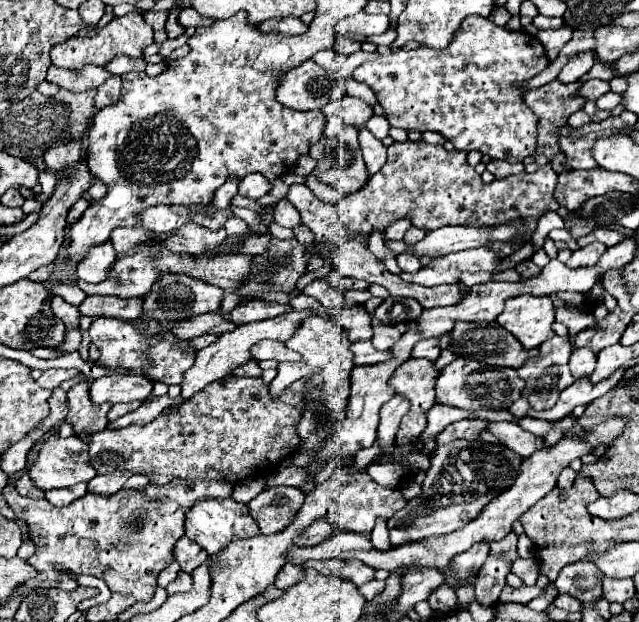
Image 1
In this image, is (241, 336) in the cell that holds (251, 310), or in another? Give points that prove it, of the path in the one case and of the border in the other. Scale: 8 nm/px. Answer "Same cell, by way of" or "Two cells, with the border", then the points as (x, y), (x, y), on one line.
Two cells, with the border (237, 326), (247, 325), (248, 323), (254, 323), (254, 321), (273, 319), (279, 317), (280, 315), (288, 314), (290, 311), (293, 310)

